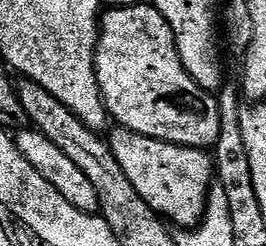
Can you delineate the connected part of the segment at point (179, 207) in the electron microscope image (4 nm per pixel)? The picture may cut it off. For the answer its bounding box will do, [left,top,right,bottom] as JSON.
[106,126,214,230]

